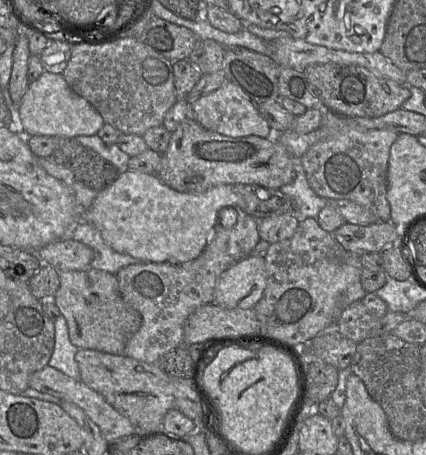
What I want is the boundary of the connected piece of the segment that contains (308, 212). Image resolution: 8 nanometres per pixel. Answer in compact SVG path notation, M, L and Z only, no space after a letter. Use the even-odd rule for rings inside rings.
M298 161L298 168L297 174L295 179L287 185L280 187L279 189L282 193L288 196L292 203L293 203L293 216L298 221L298 223L306 220L307 218L316 218L319 212L322 210L323 207L326 206L328 200L335 200L335 199L326 199L318 196L309 186L305 172Z

